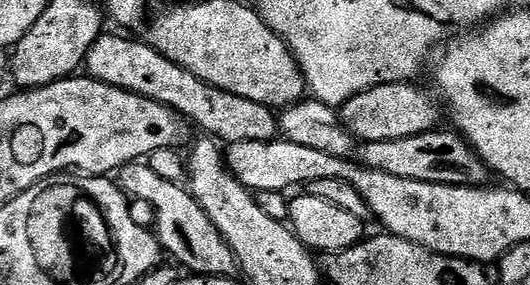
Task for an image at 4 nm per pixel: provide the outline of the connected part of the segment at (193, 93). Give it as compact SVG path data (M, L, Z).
M110 31L104 32L88 51L85 69L95 80L104 81L106 85L112 85L118 89L148 97L162 105L168 105L176 113L181 114L192 126L200 125L207 132L204 134L208 138L218 139L227 145L249 143L250 141L273 141L280 136L279 118L269 106L253 103L253 99L241 99L241 95L233 95L229 91L218 89L197 79L197 75L193 75L185 67L173 63L165 55L161 55L146 40L130 41L129 38L118 37L117 34L110 33Z

